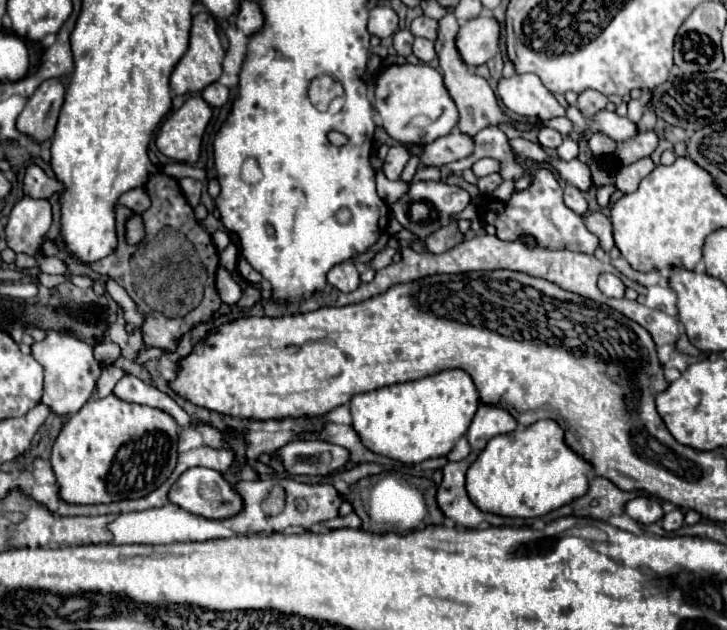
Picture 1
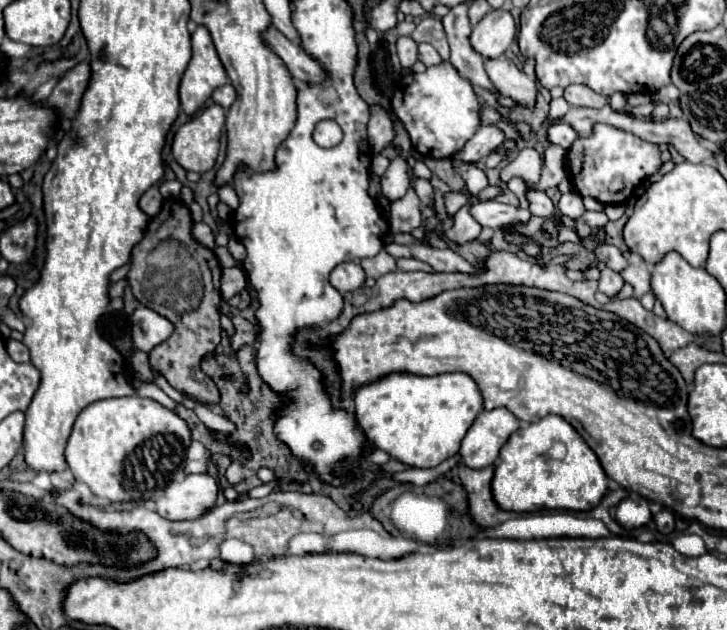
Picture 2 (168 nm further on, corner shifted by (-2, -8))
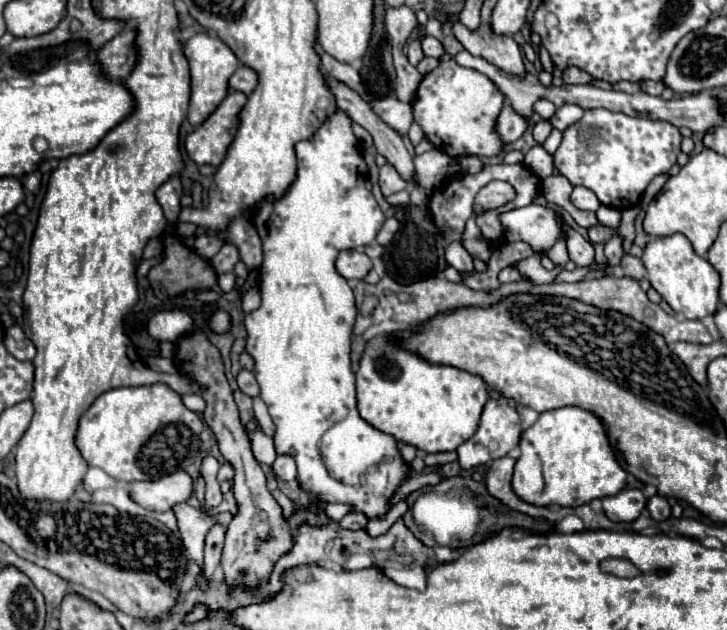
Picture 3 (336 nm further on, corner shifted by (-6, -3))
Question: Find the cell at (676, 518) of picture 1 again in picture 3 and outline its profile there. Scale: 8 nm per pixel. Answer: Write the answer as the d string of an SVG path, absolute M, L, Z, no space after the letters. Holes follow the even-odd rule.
M653 495L649 501L647 501L647 511L649 511L649 515L653 517L653 521L665 521L669 515L671 515L671 507L669 507L669 503L667 503L667 499L665 497L661 497L661 495Z

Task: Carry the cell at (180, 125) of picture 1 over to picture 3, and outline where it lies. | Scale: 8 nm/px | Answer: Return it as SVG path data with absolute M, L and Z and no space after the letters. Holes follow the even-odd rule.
M229 91L229 95L217 107L217 111L203 125L195 127L195 131L187 137L187 153L197 165L221 165L239 129L239 113L245 103L245 93Z

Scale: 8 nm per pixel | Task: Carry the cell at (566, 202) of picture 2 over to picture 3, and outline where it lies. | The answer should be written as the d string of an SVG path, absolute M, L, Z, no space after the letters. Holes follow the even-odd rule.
M573 187L573 193L571 193L571 201L577 209L587 209L587 211L597 211L601 207L597 195L587 189L587 187Z

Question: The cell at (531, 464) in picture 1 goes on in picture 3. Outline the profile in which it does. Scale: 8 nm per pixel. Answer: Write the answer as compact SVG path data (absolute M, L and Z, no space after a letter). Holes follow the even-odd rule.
M561 407L561 409L541 413L541 417L529 429L523 431L519 451L521 457L515 465L513 489L515 493L519 493L519 497L523 497L523 501L531 501L533 505L579 507L589 503L591 499L617 495L625 487L629 475L617 461L617 455L607 439L605 423L597 415L581 407Z

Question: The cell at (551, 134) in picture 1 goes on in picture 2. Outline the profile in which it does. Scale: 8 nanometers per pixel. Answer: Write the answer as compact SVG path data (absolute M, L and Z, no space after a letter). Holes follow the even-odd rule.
M555 124L549 126L549 142L561 146L563 150L569 150L571 144L577 140L577 134L567 124Z

